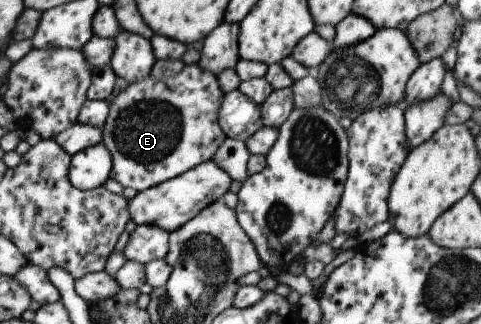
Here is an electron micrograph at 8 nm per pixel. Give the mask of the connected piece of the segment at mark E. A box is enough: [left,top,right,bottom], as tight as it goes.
[100,64,226,192]

